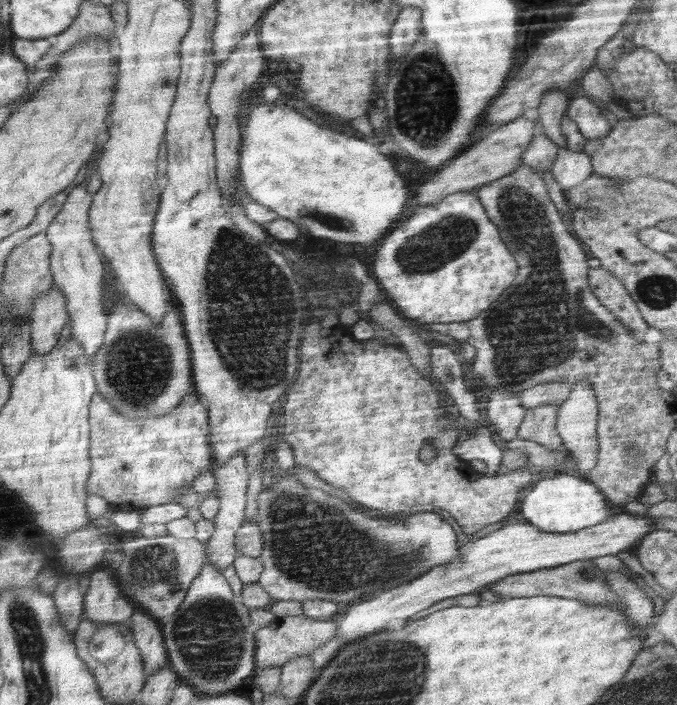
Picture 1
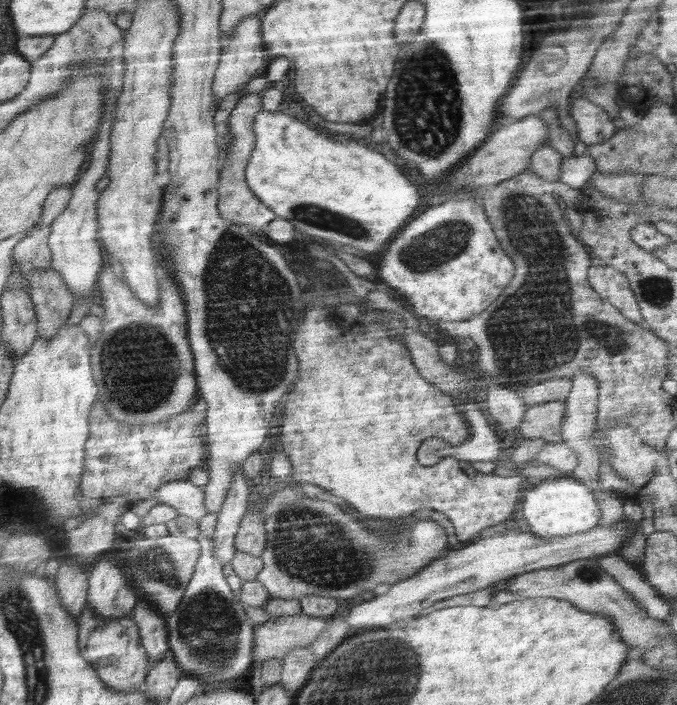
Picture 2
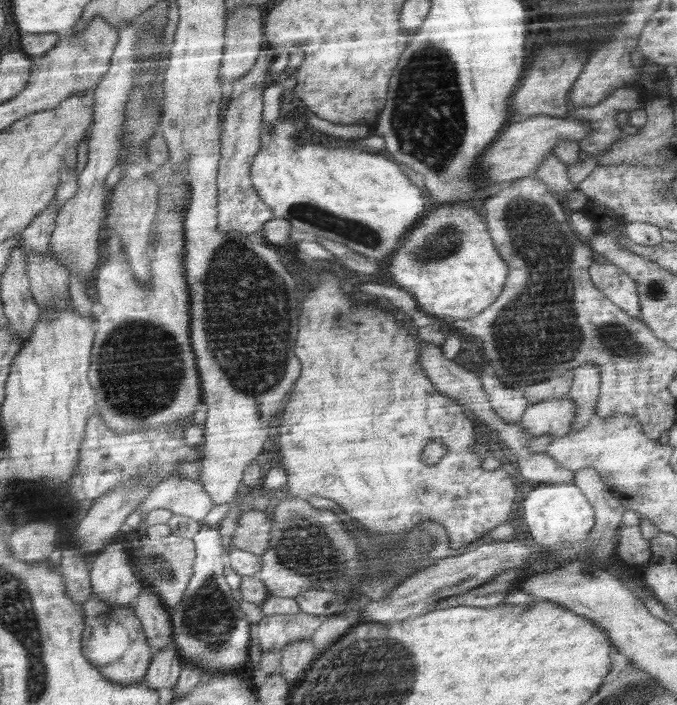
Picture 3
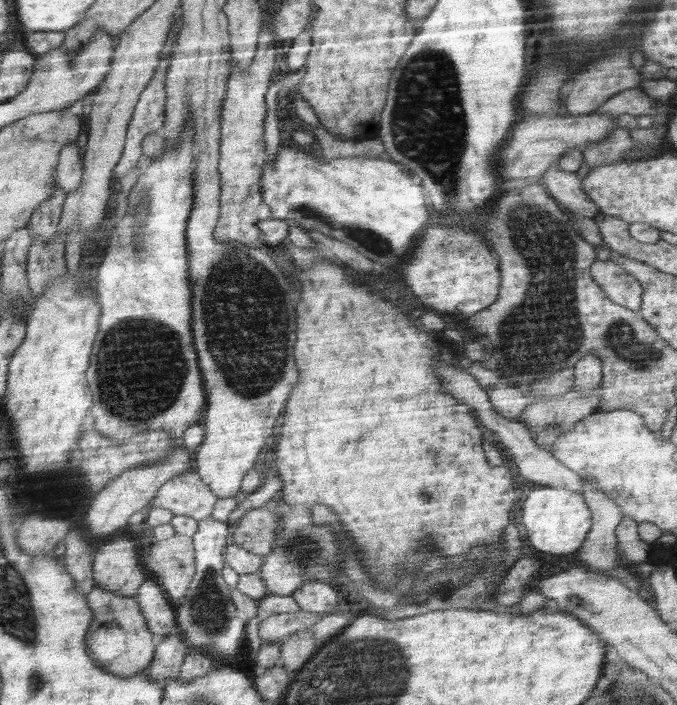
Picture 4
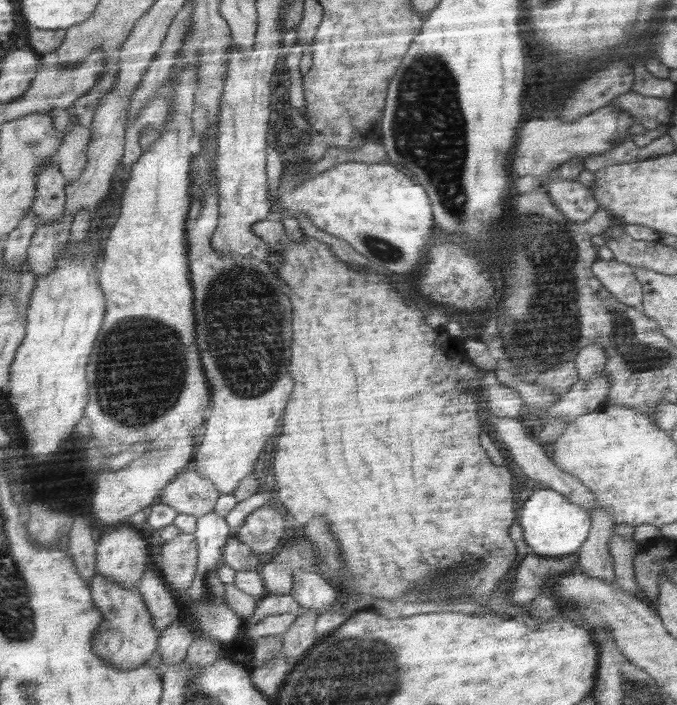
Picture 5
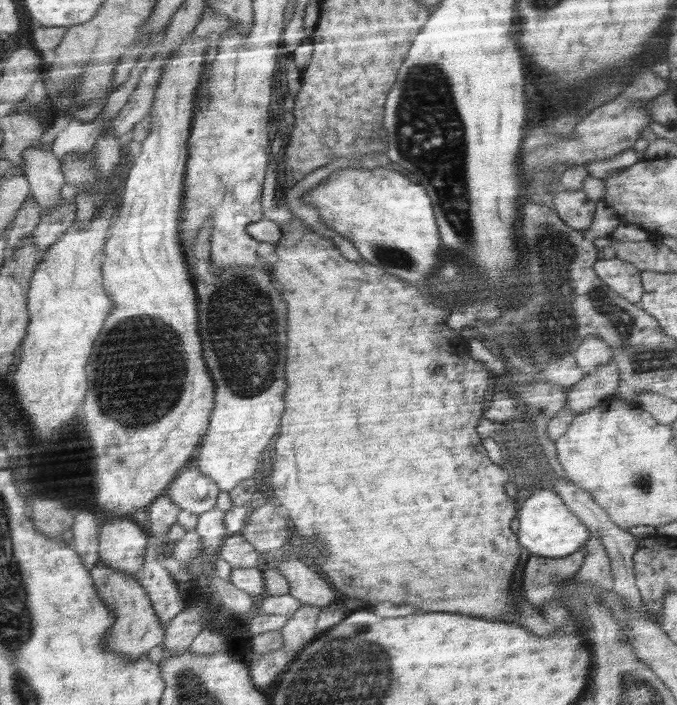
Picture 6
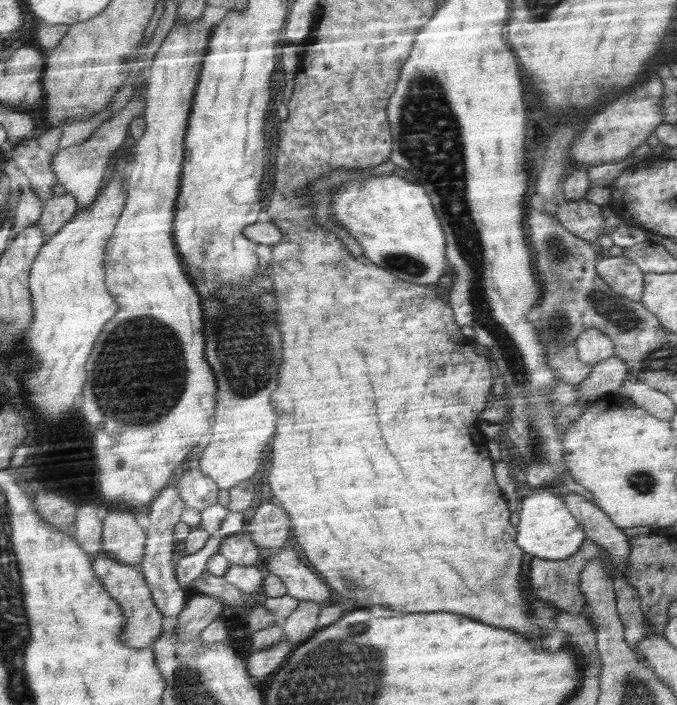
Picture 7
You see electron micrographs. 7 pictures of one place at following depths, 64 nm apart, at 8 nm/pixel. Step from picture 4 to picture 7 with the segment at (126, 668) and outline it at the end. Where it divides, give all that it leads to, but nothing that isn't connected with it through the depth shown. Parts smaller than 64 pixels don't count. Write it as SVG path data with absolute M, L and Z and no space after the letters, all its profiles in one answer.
M98 552L93 562L94 574L102 580L102 586L106 588L106 593L125 613L126 625L122 627L122 633L120 633L122 644L126 644L128 648L136 648L136 650L142 650L142 648L148 648L150 644L154 644L164 630L162 627L163 616L161 610L154 605L149 585L146 584L145 574L140 571L140 567L120 564L118 560L112 560L104 552Z

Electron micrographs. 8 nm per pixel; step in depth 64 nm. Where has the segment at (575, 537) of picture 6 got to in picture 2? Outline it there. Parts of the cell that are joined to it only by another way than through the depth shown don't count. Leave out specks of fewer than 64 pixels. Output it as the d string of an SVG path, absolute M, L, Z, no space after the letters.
M570 474L564 478L543 480L525 491L522 516L528 521L532 533L538 537L568 536L588 532L601 523L603 512L598 500L585 484L581 484Z

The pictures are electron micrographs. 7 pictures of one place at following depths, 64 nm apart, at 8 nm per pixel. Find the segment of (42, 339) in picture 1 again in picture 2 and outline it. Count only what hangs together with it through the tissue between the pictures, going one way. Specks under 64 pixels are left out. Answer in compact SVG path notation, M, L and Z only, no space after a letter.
M54 268L37 271L32 276L32 294L36 314L40 320L39 336L52 340L60 334L68 318L72 316L75 296L66 284L66 278Z

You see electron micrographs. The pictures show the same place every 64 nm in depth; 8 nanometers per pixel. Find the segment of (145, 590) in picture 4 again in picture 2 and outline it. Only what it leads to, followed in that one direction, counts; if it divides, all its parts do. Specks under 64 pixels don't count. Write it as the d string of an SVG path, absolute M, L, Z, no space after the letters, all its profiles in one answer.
M138 599L138 604L130 617L138 624L138 632L142 636L142 646L144 646L150 662L160 662L164 658L164 654L170 650L166 616L160 614L146 600Z

